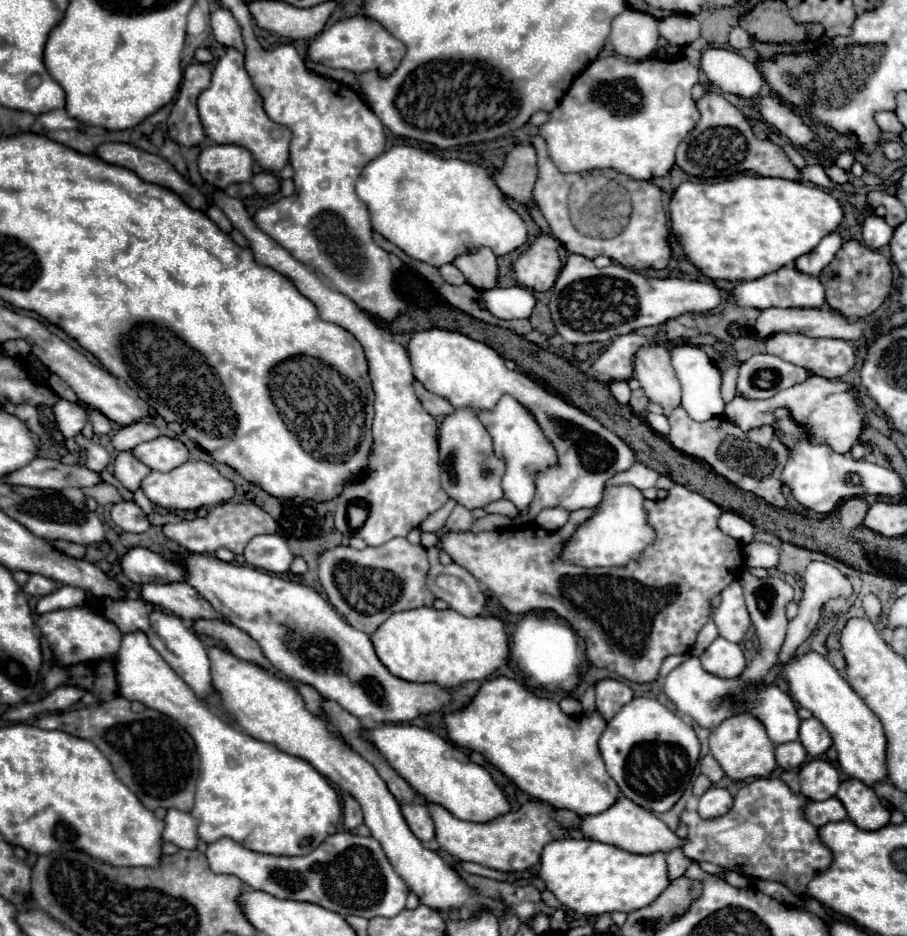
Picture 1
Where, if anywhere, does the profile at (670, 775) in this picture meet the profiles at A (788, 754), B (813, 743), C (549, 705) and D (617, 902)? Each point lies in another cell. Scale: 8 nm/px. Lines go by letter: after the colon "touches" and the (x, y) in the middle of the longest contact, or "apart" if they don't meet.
A: apart
B: apart
C: touches (604, 762)
D: apart

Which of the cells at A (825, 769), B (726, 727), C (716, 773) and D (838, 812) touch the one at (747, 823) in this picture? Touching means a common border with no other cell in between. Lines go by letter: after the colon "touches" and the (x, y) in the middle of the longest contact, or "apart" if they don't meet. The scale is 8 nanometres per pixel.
A: touches (803, 795)
B: touches (762, 777)
C: apart
D: touches (806, 818)

